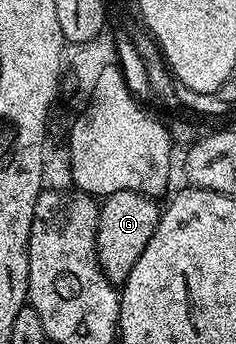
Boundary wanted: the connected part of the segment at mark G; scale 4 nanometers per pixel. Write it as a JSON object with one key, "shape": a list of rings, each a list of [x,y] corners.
{"shape":[[[121,187],[108,197],[103,197],[100,204],[100,217],[96,227],[96,261],[104,271],[104,276],[113,286],[122,286],[134,270],[134,262],[142,258],[146,242],[154,238],[154,230],[160,221],[161,205],[151,196],[143,196]]]}

